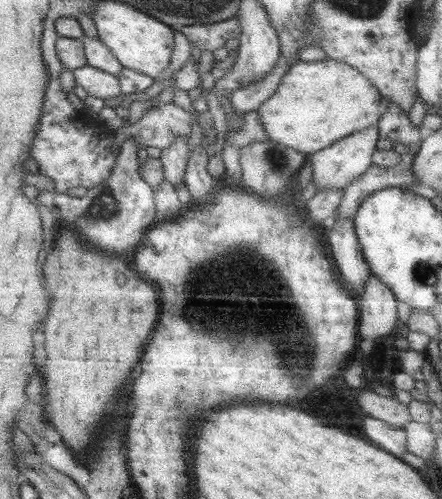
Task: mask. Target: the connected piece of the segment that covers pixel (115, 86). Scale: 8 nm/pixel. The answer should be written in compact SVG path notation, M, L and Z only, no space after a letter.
M90 64L74 71L77 83L84 87L89 95L104 101L123 94L121 79L118 75L98 69Z

